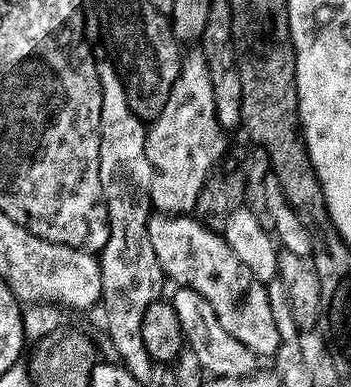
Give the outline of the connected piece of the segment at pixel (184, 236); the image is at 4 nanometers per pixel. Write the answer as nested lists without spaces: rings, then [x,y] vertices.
[[[152,212],[147,220],[149,243],[153,243],[153,255],[157,255],[157,263],[161,263],[163,276],[168,282],[176,281],[176,286],[197,291],[213,307],[221,327],[237,339],[237,343],[245,343],[256,358],[274,358],[279,346],[277,322],[273,319],[273,307],[269,303],[267,285],[258,281],[233,255],[233,247],[223,237],[222,232],[202,225],[191,215],[172,215],[170,213]]]

